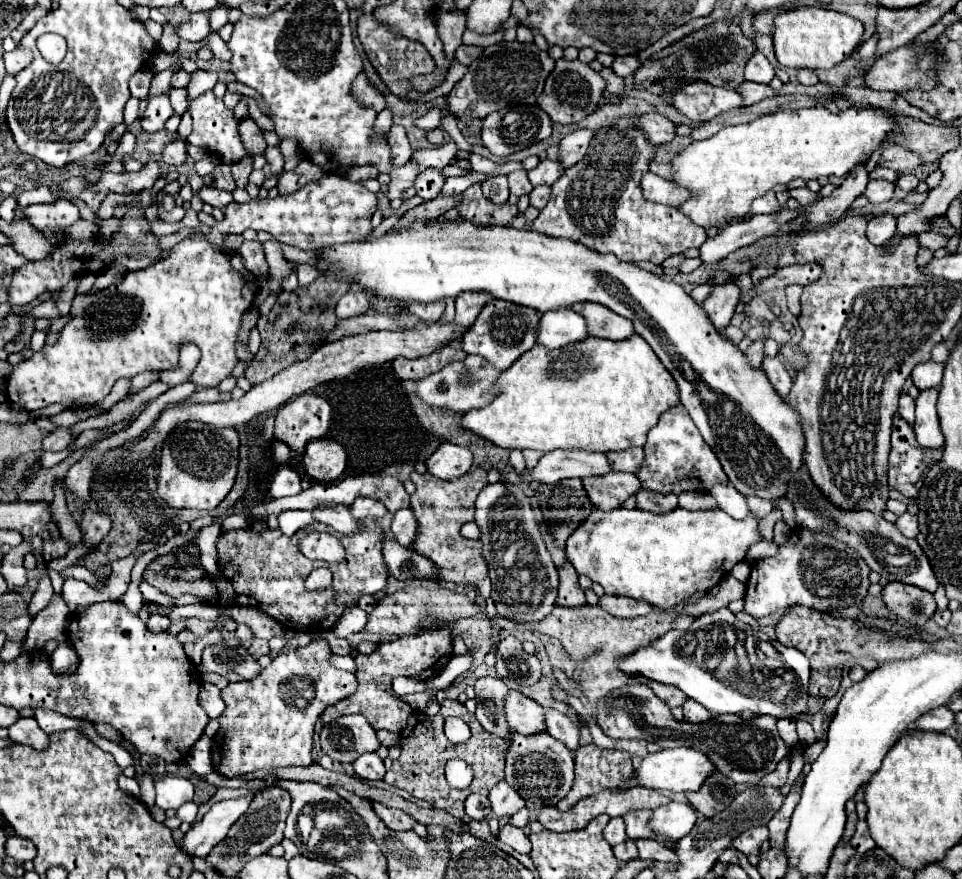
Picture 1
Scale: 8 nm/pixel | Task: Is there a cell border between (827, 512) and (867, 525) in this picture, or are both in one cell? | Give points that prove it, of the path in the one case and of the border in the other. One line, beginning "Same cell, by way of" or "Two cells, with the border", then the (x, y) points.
Same cell, by way of (847, 520)

